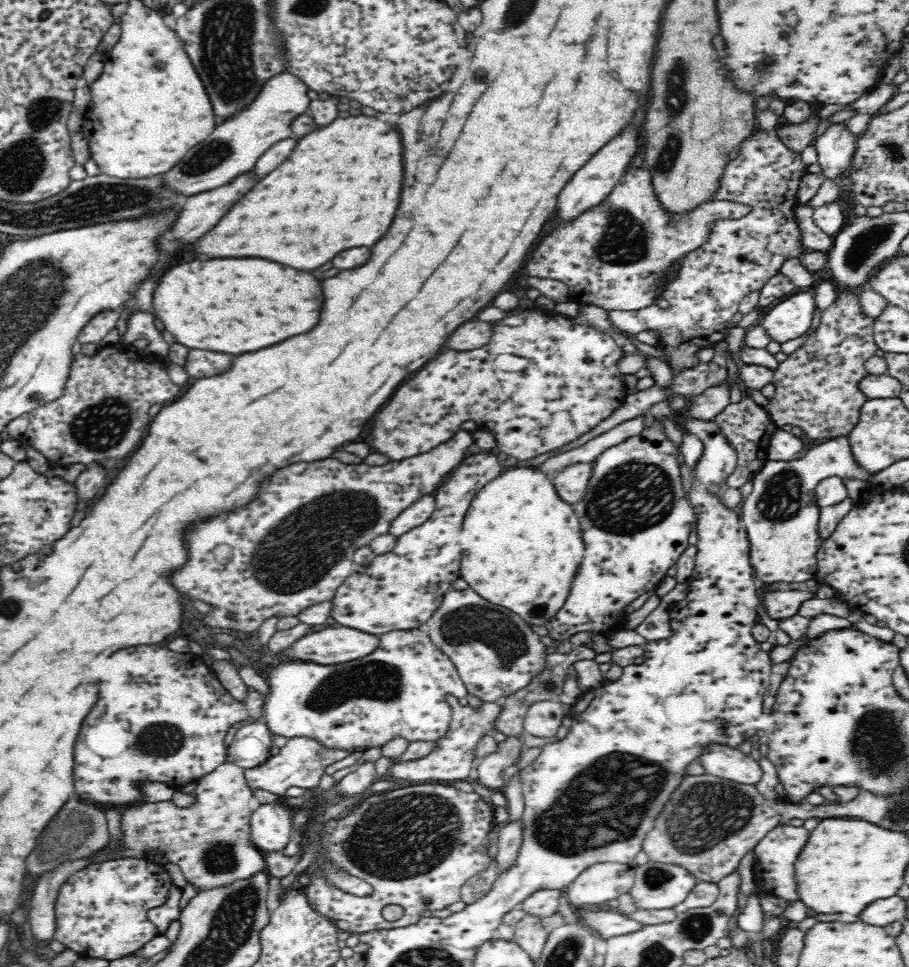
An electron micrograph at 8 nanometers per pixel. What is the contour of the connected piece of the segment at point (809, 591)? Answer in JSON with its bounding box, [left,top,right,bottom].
[763,578,822,620]

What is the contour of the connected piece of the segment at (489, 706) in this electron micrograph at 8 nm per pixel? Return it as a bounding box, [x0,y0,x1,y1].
[389,701,501,784]

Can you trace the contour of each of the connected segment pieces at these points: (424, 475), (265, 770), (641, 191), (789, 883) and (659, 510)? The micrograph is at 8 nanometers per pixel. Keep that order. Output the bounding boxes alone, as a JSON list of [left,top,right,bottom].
[[176,429,474,632],[244,737,350,795],[528,165,750,311],[753,825,808,903],[546,420,695,640]]

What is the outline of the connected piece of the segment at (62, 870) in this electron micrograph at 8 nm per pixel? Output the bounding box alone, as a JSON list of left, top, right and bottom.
[28,858,88,942]

